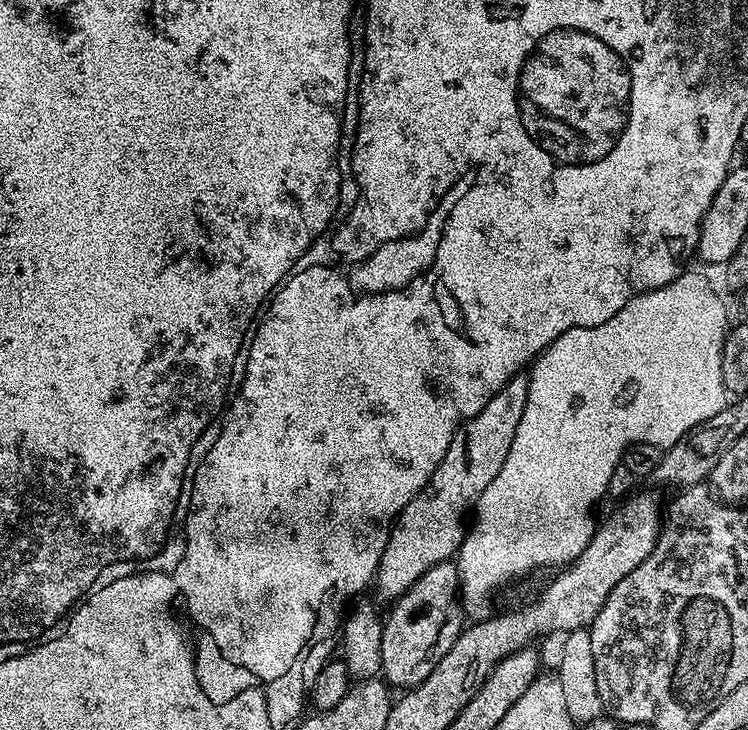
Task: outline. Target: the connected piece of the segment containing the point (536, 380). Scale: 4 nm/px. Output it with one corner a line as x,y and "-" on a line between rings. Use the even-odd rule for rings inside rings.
688,270
681,271
680,275
675,280
671,280
666,286
655,288
649,292
643,292
640,296
630,298
630,302
626,302
626,306
622,306
622,310
618,310
618,314
614,314
614,318
610,318
606,322
602,322
593,328
571,328
560,335
555,342
549,347
545,348
530,365
530,371
527,373
528,377
528,393
526,394
526,410
522,410
522,422
518,422
518,434
514,434
514,442
510,446
510,454
506,454
506,462
502,462
502,470
498,470
494,482
490,482
490,486
486,486
486,490
480,492
479,498
474,505
474,515
470,520
470,527
467,529
464,541
458,553
458,567
460,570
460,599
464,606
464,611
473,621
485,619
493,615
494,608
492,608
492,595
495,594
499,588
504,588
511,582
515,576
524,576
527,572
532,572
535,568
544,568
547,564
560,564
556,566
566,566
571,562
575,562
580,557
580,552
586,550
586,546
590,542
592,533
594,531
594,523
592,524
592,507
599,502
600,499
605,499
608,483
610,482
610,474
614,474
614,470
622,463
624,458
624,451
632,444
649,444
655,448
666,450
670,446
674,446
674,442
678,442
678,438
682,438
690,430
694,430
694,426
698,426
702,422
706,422
706,418
714,418
714,414
718,414
718,410
722,410
726,403
726,389
722,382
722,346
724,345
724,338
728,335
730,321
728,321
728,308
720,301
718,293
712,289
712,284
700,272
688,272

